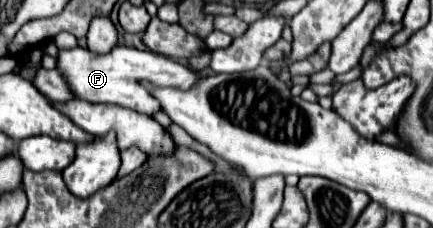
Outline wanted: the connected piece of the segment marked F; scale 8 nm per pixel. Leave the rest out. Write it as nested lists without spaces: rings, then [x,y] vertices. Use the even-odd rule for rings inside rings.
[[[80,45],[72,49],[60,49],[56,59],[56,69],[60,69],[62,77],[66,77],[68,87],[76,93],[78,99],[86,99],[90,103],[116,103],[120,107],[128,107],[144,115],[152,115],[154,111],[160,109],[160,105],[140,85],[142,79],[148,79],[154,85],[172,85],[180,89],[190,89],[198,81],[198,75],[190,71],[190,67],[176,63],[170,57],[150,51],[140,51],[126,45],[116,45],[110,53],[104,55],[92,53],[88,47]]]

